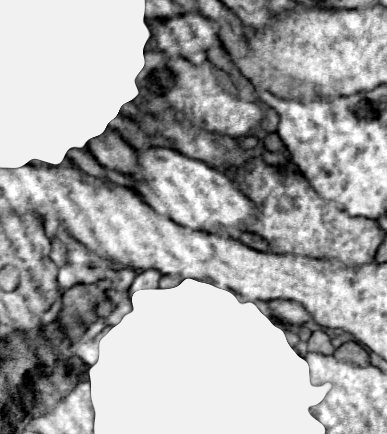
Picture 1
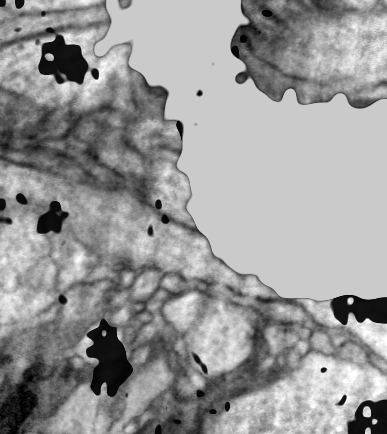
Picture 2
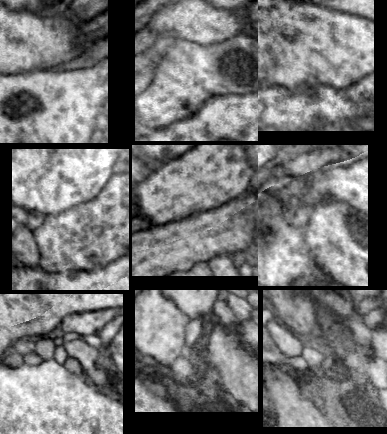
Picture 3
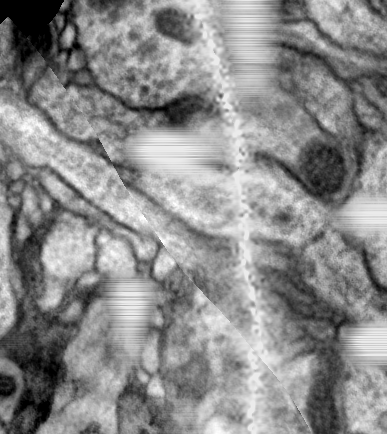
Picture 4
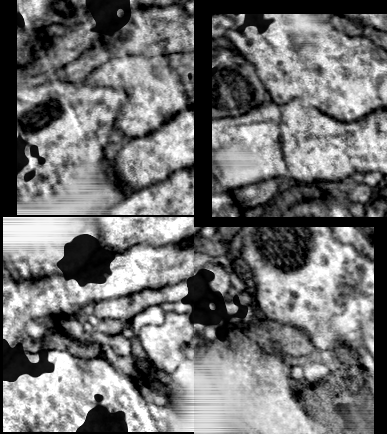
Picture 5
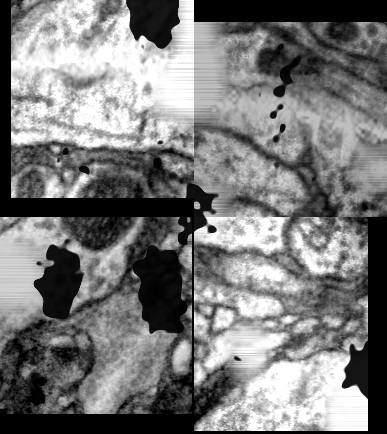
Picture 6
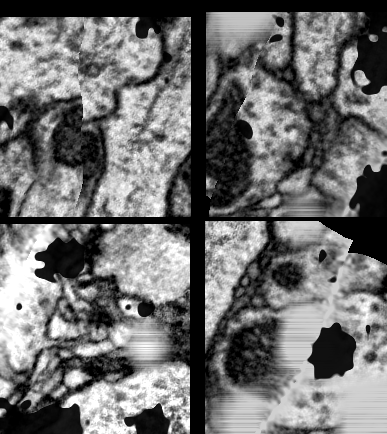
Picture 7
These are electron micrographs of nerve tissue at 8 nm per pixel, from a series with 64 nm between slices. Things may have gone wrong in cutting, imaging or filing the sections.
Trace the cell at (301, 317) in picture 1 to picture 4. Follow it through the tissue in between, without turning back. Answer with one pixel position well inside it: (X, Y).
(67, 199)

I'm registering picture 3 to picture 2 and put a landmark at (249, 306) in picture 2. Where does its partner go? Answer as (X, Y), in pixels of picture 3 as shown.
(115, 316)

